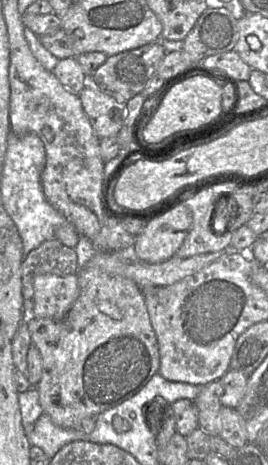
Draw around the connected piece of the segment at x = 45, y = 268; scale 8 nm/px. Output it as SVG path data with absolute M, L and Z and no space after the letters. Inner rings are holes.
M57 239L45 241L32 250L22 263L21 293L24 300L34 295L33 280L38 275L66 276L78 273L77 254Z

